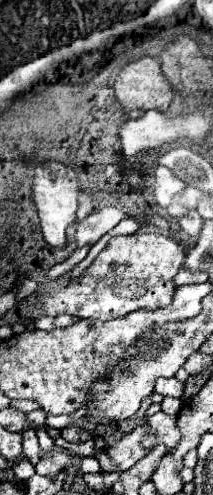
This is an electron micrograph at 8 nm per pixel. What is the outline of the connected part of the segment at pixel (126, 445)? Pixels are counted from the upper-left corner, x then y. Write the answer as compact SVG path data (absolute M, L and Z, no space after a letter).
M137 426L133 432L125 434L115 446L107 450L107 456L117 466L117 472L129 470L133 464L137 464L149 450L141 446L143 436L147 434L147 426Z

